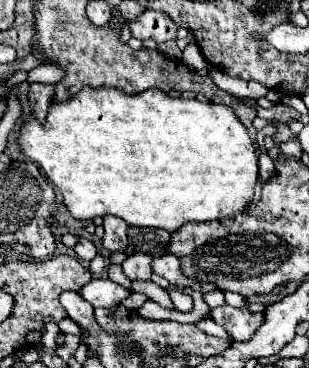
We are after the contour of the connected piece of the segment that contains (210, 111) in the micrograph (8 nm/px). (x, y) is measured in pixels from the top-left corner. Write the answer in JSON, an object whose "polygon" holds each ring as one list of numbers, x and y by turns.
{"polygon":[[85,87,83,91,79,91,73,99,69,99,65,103,51,103,45,125,39,125,35,121,35,117,29,117,29,121,19,131,19,145,21,145,21,153,25,153,31,161,35,161,39,167,45,169,47,177,61,191,63,203,67,205,69,213,75,219,83,219,83,221,91,221,95,217,105,217,105,215,117,215,133,227,157,227,157,229,175,233,185,223,205,223,205,221,215,221,215,219,229,219,231,215,241,213,253,201,255,185,259,181,259,159,257,159,257,153,253,147,253,141,251,141,247,129,243,127,243,123,239,123,239,117,235,115,235,111,231,111,231,107,223,107,221,103,201,103,197,99,193,99,193,101,179,99,179,97,173,99,167,93,163,93,161,89,147,89,137,95,127,95,123,91,109,89,109,87,99,87,99,89]]}

